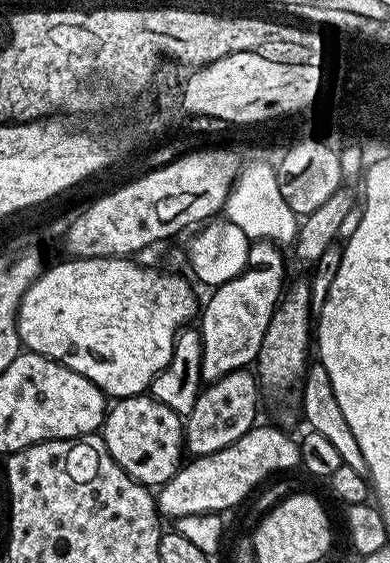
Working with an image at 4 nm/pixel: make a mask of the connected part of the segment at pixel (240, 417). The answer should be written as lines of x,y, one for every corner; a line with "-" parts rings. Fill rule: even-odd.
251,370
226,373
226,377
215,379
201,390
194,401
194,409
186,417
184,424
184,446
189,456
218,453
218,449
226,449
226,445
234,445
242,433
257,426
256,406
262,398
257,376

